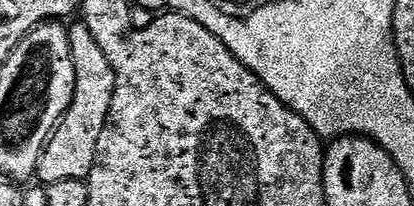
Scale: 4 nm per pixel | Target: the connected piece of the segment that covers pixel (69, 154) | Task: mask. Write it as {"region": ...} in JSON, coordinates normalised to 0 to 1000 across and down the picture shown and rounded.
{"region":[[[196,97],[167,141],[167,233],[176,252],[176,330],[181,335],[181,442],[167,524],[155,544],[111,718],[99,738],[99,777],[85,840],[97,888],[126,903],[138,874],[208,874],[234,757],[234,680],[244,680],[244,621],[254,621],[254,583],[263,563],[263,524],[273,505],[278,442],[278,354],[234,194],[225,194],[225,155]]]}

